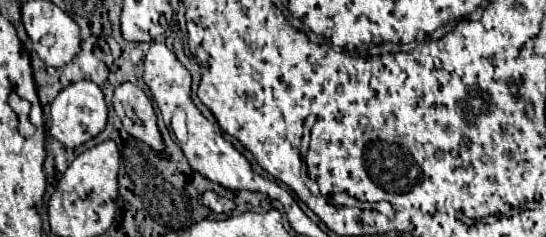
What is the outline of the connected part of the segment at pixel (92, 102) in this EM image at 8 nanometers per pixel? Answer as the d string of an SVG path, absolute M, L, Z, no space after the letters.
M92 81L72 83L66 89L62 89L58 93L58 97L52 101L50 117L52 117L50 135L54 139L58 139L60 143L64 143L66 147L80 147L82 143L94 139L106 127L108 107L106 107L106 101L104 101L104 93Z

